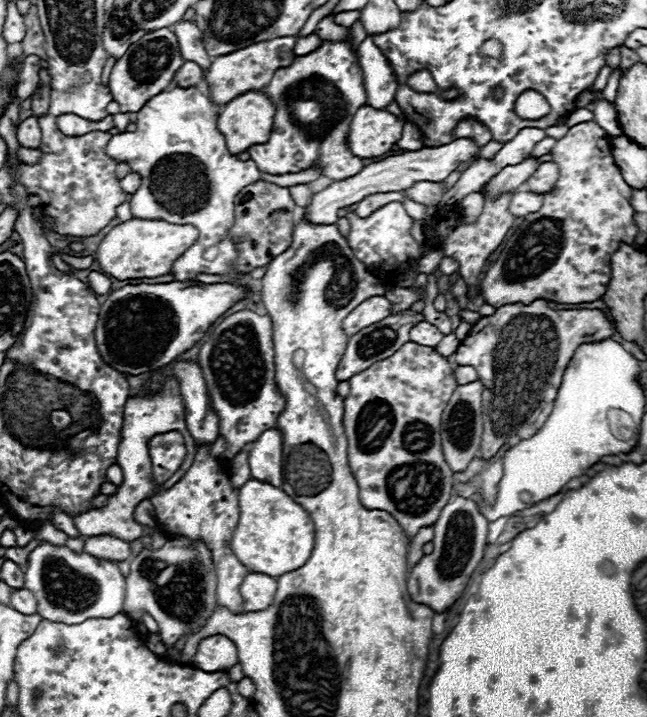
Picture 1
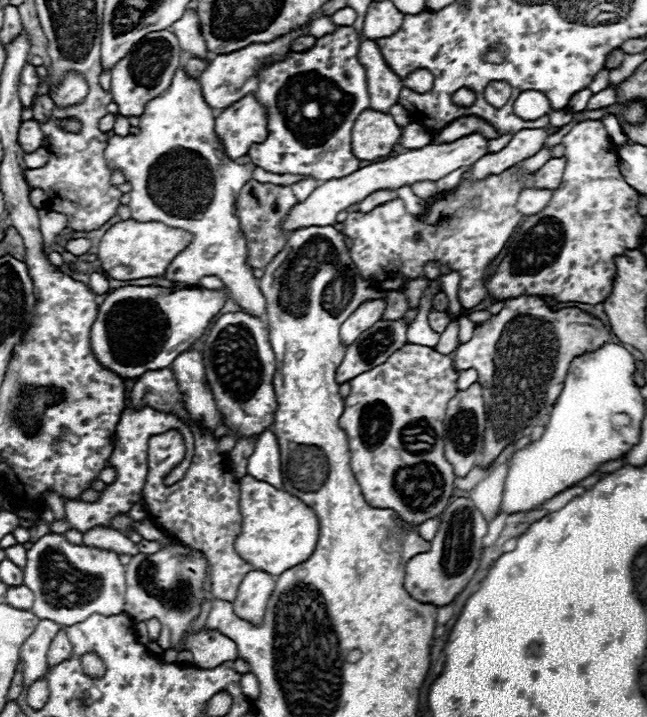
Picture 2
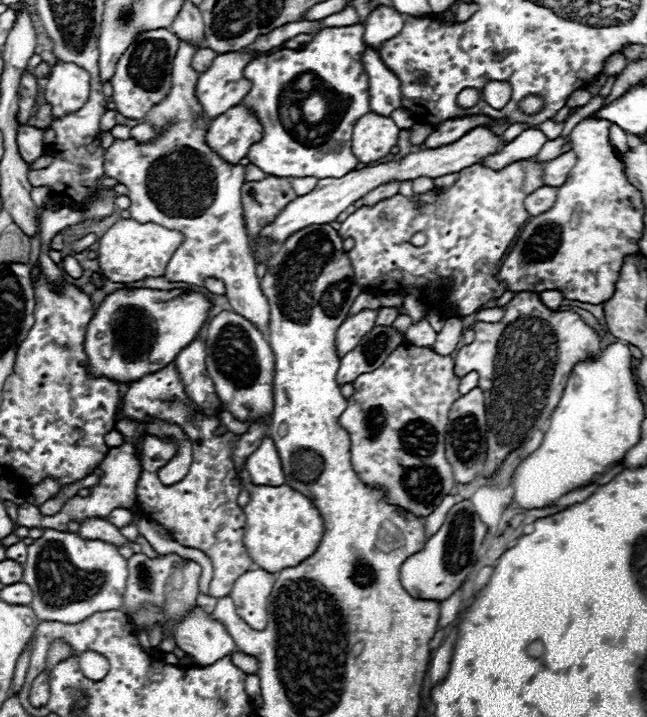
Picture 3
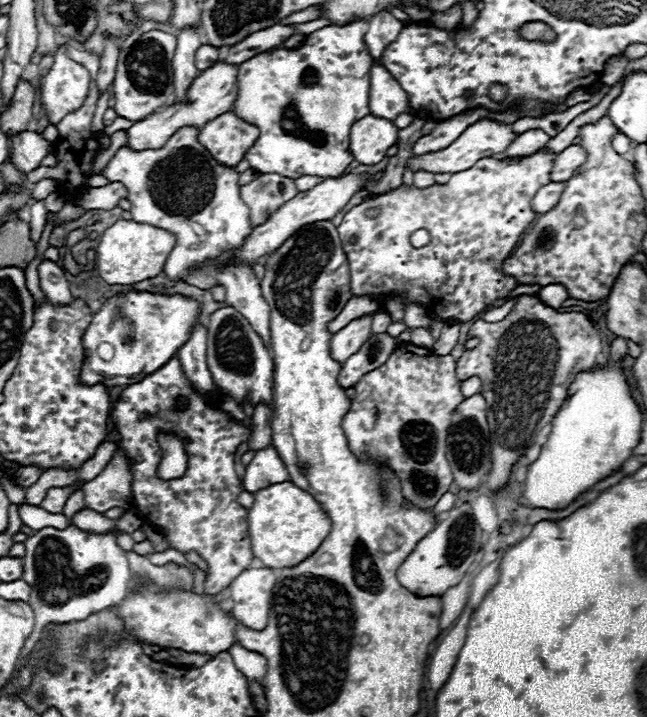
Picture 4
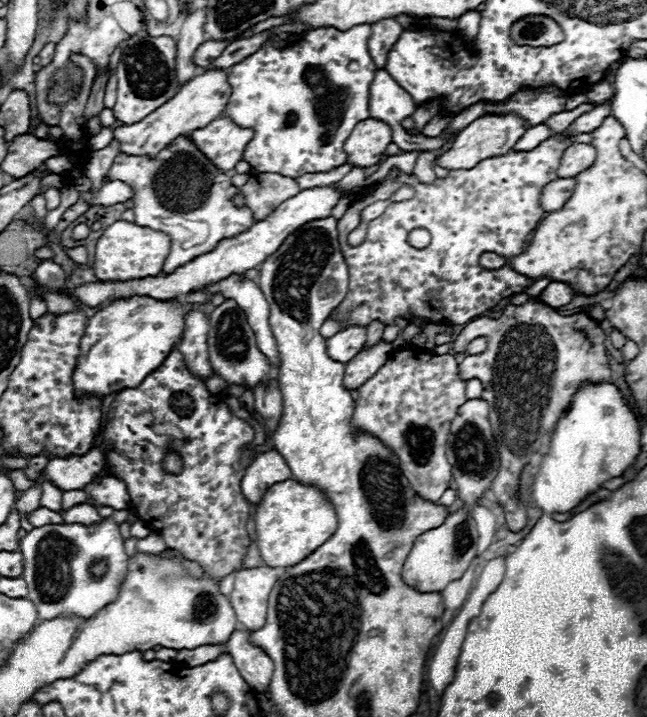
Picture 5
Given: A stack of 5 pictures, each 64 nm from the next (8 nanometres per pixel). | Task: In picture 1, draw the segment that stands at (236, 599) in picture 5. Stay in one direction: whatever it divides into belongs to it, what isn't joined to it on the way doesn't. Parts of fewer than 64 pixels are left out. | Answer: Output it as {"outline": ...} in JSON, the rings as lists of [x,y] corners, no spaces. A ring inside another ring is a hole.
{"outline":[[[250,572],[240,586],[240,596],[244,600],[242,610],[260,612],[268,608],[274,600],[274,592],[276,592],[276,580],[272,576]]]}

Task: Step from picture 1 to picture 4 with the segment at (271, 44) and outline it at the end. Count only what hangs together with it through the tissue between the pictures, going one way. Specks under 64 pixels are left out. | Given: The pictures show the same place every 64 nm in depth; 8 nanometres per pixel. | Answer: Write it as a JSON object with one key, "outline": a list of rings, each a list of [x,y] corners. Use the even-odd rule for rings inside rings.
{"outline":[[[216,62],[214,66],[206,68],[200,76],[194,78],[190,88],[186,90],[186,102],[168,104],[168,106],[160,108],[158,112],[154,112],[152,116],[148,116],[148,118],[144,118],[140,122],[134,122],[126,130],[126,136],[128,136],[126,146],[136,150],[136,152],[140,152],[140,150],[156,150],[156,148],[162,148],[168,142],[168,138],[172,134],[176,134],[180,128],[186,128],[186,126],[202,128],[210,120],[214,120],[220,114],[228,112],[232,108],[234,100],[236,100],[236,94],[238,94],[236,72],[238,72],[236,64],[222,64],[222,62]]]}

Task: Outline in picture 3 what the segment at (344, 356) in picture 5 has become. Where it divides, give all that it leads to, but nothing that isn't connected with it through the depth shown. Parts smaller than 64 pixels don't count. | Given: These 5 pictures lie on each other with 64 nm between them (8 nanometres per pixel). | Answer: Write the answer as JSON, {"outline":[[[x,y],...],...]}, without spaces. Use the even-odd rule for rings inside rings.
{"outline":[[[362,310],[360,314],[348,318],[336,332],[336,350],[338,356],[346,356],[348,352],[352,352],[358,342],[374,328],[374,320],[376,320],[376,312],[378,310]]]}

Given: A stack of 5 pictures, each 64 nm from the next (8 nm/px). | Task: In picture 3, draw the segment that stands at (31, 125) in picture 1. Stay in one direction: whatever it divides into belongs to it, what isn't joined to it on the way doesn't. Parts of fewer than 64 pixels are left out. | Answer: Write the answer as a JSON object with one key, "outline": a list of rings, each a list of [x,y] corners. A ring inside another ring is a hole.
{"outline":[[[20,126],[16,134],[16,144],[20,148],[22,160],[30,166],[34,164],[42,154],[44,154],[44,140],[42,140],[42,130],[32,128],[32,126]]]}

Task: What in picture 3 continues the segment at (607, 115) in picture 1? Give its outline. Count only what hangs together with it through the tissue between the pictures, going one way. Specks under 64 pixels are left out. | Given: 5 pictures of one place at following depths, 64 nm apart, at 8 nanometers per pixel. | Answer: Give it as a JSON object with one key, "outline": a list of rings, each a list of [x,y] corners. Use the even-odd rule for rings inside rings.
{"outline":[[[612,124],[612,128],[610,128],[610,142],[612,142],[612,146],[616,148],[618,154],[626,154],[630,150],[628,134],[620,132],[620,128],[616,128],[616,124]]]}

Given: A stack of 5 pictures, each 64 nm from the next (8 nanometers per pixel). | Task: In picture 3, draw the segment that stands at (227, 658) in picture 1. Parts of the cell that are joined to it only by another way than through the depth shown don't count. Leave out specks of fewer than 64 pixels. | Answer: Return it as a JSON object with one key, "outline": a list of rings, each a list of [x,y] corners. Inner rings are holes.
{"outline":[[[194,606],[178,624],[174,624],[172,638],[178,648],[194,656],[200,666],[208,666],[236,650],[226,626],[206,614],[200,606]]]}

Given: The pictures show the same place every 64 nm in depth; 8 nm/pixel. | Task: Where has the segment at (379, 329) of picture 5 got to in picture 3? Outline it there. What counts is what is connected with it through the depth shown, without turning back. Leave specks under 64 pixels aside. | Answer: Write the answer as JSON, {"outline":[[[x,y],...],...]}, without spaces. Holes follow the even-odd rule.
{"outline":[[[380,308],[376,316],[376,326],[390,326],[398,316],[400,314],[396,308]]]}

